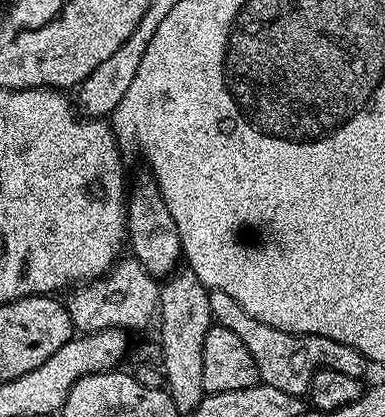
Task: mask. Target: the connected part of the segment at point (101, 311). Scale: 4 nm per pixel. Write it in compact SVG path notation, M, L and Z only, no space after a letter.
M127 258L122 262L117 262L114 267L99 277L97 280L84 282L70 293L71 297L66 297L65 303L72 324L80 333L100 332L106 328L121 328L132 330L131 328L143 328L147 323L152 323L157 312L157 280L150 276L134 258Z

